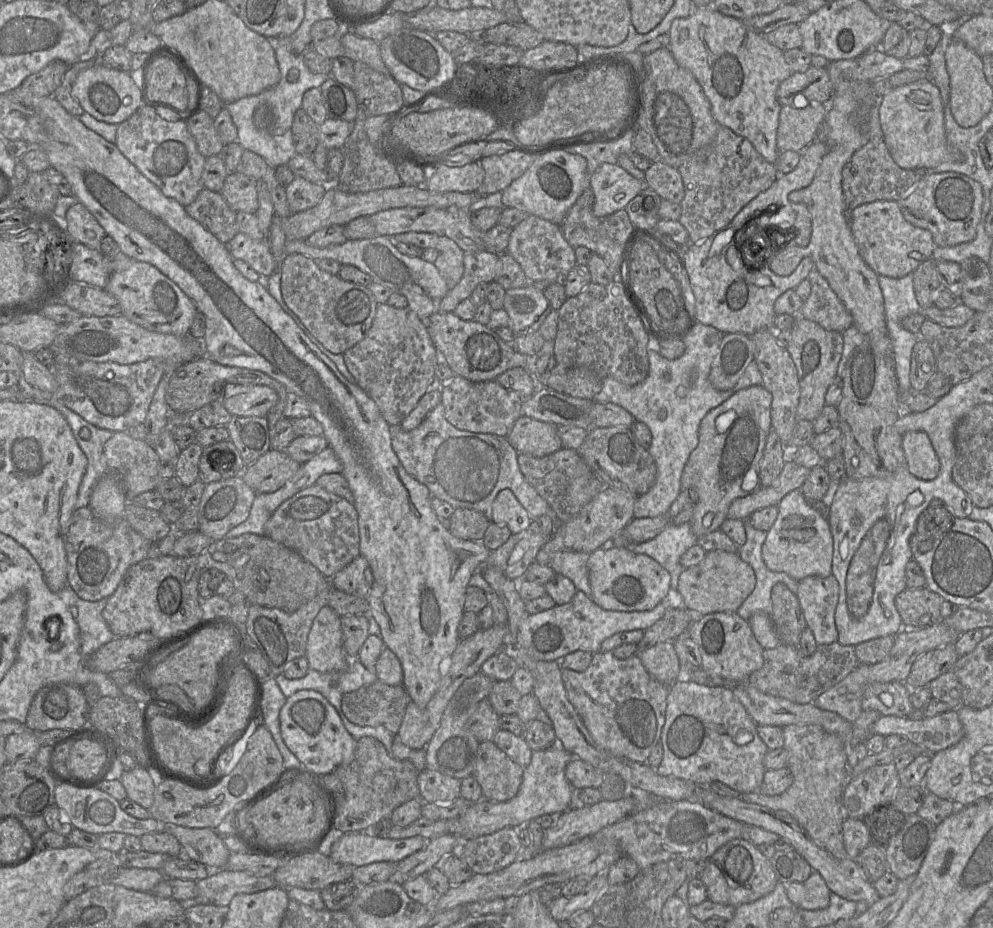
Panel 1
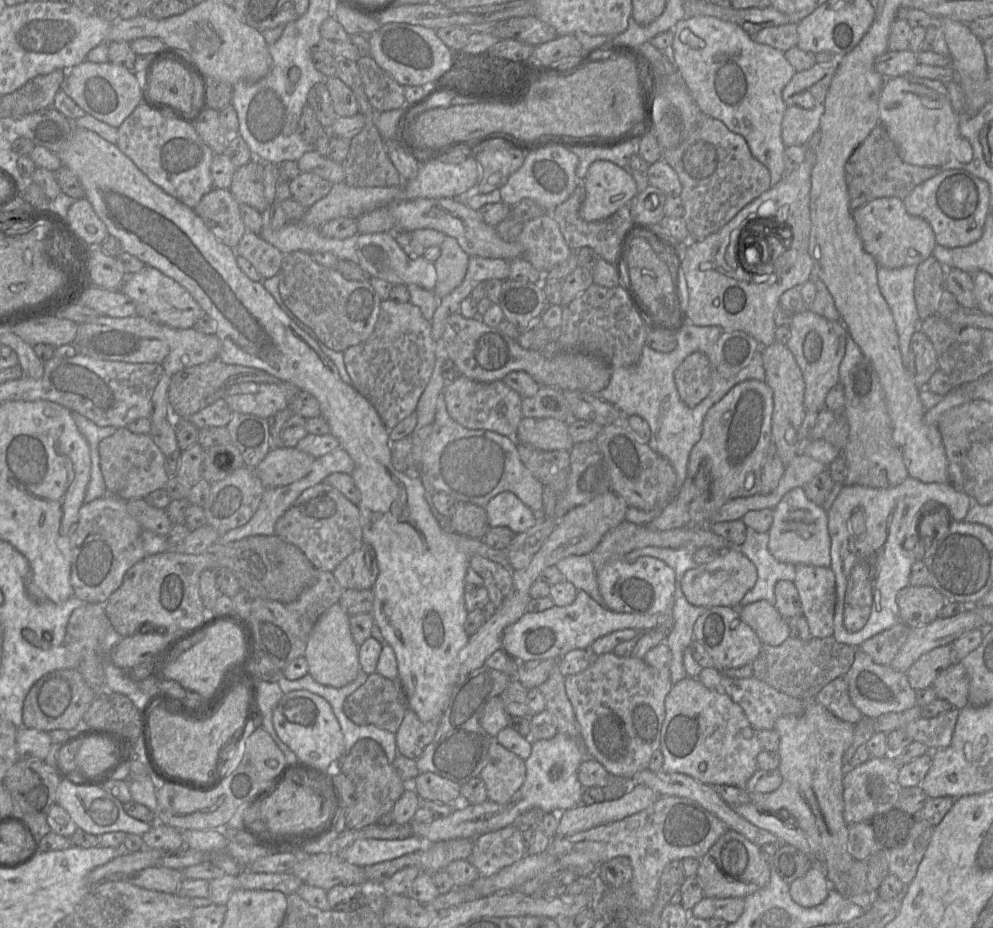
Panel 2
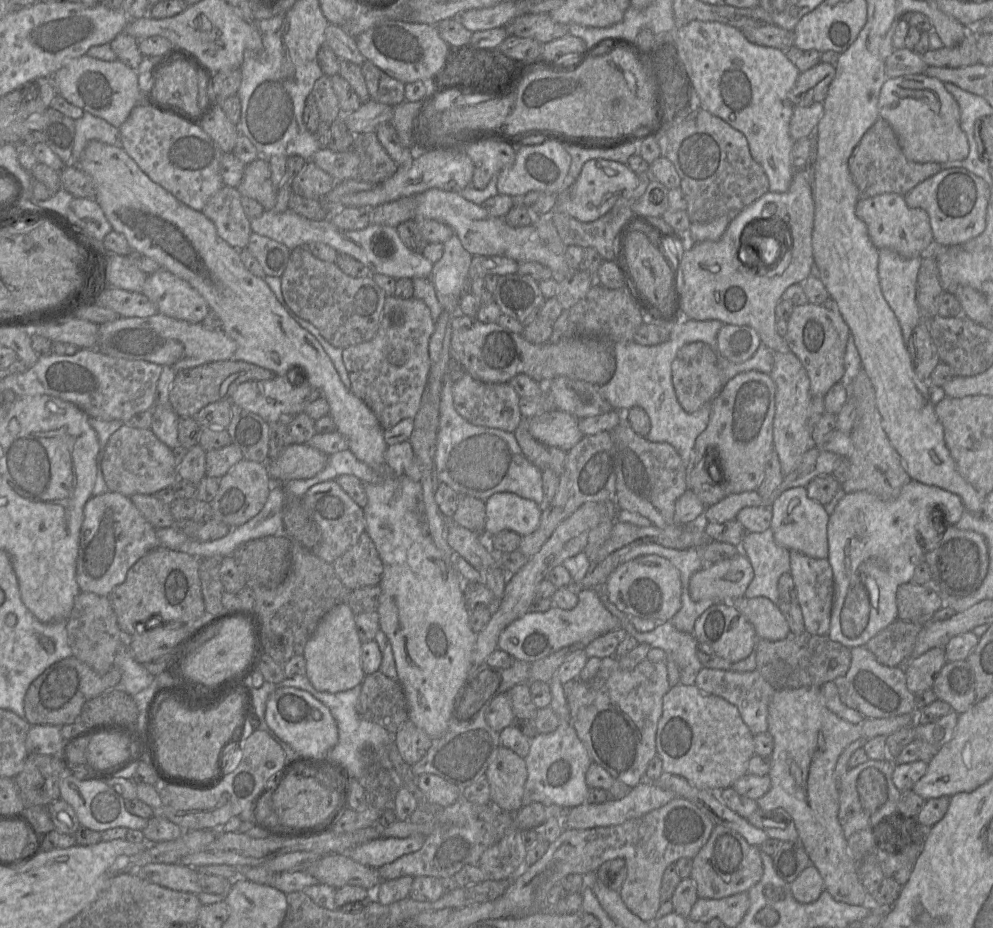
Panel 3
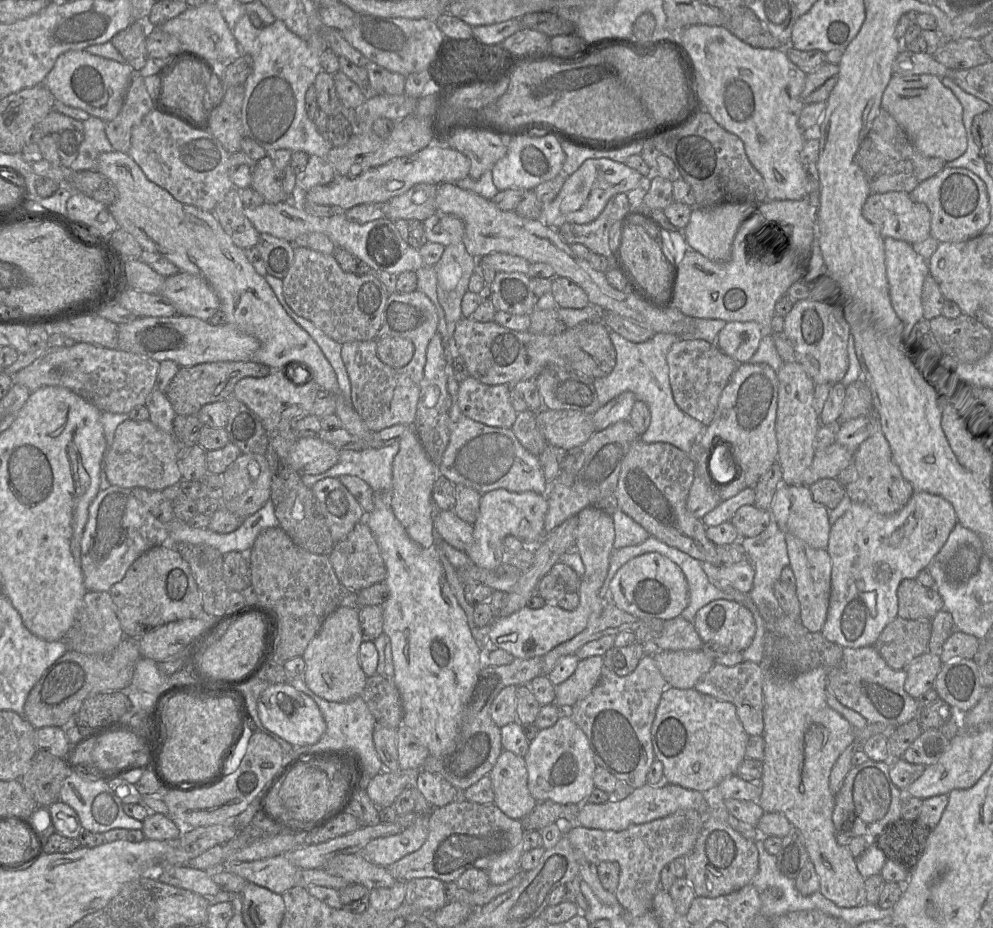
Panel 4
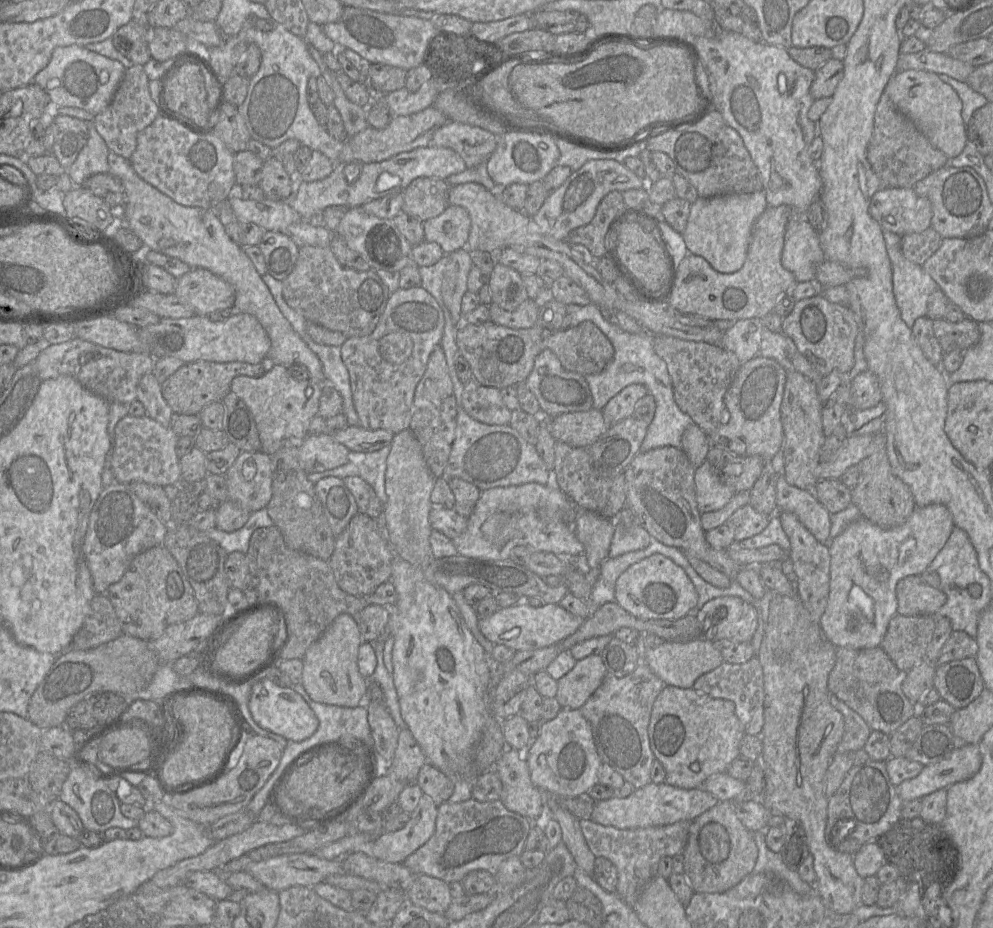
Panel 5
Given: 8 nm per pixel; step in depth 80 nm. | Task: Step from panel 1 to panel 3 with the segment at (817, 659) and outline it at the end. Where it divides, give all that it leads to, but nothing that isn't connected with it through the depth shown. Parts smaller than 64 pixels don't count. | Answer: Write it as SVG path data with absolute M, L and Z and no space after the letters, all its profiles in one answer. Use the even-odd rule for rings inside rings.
M790 632L783 640L759 639L756 646L756 670L776 690L802 687L821 688L825 683L844 676L850 668L851 650L832 641L828 635Z

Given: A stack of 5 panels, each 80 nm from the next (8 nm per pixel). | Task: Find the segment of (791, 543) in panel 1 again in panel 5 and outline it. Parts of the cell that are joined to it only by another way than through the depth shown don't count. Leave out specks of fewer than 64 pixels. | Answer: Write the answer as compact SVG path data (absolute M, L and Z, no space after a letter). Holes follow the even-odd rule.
M782 474L776 487L777 511L790 512L821 543L829 543L831 514L817 500L813 491L803 490L788 484Z

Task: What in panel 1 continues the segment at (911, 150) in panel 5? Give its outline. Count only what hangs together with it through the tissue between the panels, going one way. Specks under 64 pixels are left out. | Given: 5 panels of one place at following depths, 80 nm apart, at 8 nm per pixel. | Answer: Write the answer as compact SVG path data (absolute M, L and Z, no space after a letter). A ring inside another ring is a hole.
M868 138L865 144L854 152L842 170L844 193L844 215L851 225L852 211L866 203L892 200L900 201L922 178L917 170L903 169L891 157L883 138Z

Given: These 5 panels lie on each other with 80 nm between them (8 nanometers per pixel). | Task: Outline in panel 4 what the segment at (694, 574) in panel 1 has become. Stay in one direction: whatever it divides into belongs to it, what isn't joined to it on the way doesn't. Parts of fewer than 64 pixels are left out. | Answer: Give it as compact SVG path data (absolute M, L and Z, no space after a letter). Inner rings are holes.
M749 561L721 566L711 564L702 565L704 565L704 572L708 575L710 581L726 580L736 590L745 594L749 594L753 587L755 570Z

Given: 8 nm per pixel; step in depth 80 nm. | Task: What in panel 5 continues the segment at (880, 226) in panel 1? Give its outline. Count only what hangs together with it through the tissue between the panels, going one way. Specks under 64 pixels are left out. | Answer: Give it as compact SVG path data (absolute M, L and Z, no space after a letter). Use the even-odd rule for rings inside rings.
M883 187L872 196L868 211L882 230L893 232L899 236L920 233L931 227L931 203L927 198L918 195L914 188Z

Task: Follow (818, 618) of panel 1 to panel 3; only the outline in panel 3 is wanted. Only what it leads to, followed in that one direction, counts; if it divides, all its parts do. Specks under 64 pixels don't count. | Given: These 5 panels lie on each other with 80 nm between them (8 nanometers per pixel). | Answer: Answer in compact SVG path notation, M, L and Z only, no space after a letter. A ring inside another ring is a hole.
M790 550L790 574L797 589L797 602L801 607L805 631L826 636L830 629L834 601L833 571L828 559L815 559L798 551Z

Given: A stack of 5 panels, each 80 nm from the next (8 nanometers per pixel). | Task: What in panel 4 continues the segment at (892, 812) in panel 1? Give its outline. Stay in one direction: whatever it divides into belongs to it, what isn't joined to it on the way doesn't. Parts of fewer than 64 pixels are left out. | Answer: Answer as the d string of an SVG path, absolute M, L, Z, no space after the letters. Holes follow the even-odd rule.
M902 817L888 823L883 831L874 838L886 858L911 870L921 857L931 828L919 818Z

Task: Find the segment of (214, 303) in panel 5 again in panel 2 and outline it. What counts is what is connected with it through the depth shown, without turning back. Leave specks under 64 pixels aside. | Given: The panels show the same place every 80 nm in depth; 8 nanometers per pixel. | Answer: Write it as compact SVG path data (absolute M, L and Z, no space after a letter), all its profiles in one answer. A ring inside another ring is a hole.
M146 266L140 272L127 275L121 291L134 302L138 316L172 328L192 328L201 317L207 315L183 286L150 266Z

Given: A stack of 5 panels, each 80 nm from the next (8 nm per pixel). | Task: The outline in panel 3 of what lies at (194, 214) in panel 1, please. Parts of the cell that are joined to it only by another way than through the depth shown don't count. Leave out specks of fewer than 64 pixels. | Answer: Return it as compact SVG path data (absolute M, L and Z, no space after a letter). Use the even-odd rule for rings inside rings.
M223 186L207 201L202 213L216 227L217 234L237 250L247 247L252 233L250 220L244 213L237 188Z

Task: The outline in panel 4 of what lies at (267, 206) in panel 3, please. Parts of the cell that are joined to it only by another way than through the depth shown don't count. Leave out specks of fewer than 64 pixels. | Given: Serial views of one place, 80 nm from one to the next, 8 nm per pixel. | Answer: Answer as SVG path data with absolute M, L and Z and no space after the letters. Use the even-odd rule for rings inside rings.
M267 155L256 162L252 174L252 189L257 191L270 204L289 200L282 185L282 172L279 172Z

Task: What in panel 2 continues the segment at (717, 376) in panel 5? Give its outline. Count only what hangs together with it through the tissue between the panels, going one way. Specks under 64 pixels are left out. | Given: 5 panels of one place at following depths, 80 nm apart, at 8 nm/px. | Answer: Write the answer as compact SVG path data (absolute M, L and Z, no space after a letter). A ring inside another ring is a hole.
M702 352L690 354L675 370L674 379L681 400L690 408L696 407L712 387L708 357Z

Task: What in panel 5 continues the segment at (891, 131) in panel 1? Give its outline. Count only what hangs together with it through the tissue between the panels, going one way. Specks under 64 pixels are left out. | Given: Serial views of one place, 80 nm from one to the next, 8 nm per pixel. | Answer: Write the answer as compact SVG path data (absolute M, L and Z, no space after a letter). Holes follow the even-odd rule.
M926 70L896 71L884 91L897 110L909 118L930 143L949 159L956 158L963 151L968 138L961 116L962 101L937 73Z

